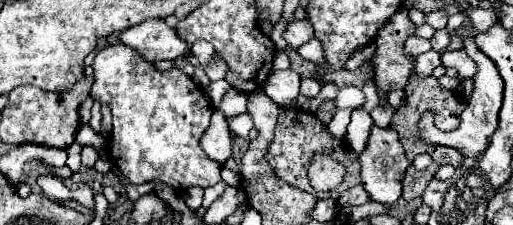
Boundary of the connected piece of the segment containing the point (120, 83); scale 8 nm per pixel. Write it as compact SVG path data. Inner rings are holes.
M123 43L109 45L107 49L99 51L93 59L95 81L91 87L91 99L99 101L101 105L109 105L113 113L113 131L109 137L109 159L119 167L119 171L131 183L147 183L147 181L163 181L165 185L173 187L175 191L185 191L189 187L211 187L221 181L221 165L215 163L205 155L199 147L199 139L209 127L211 117L211 103L205 99L201 87L193 83L189 75L181 69L159 71L153 63L139 59L131 47L123 47Z

